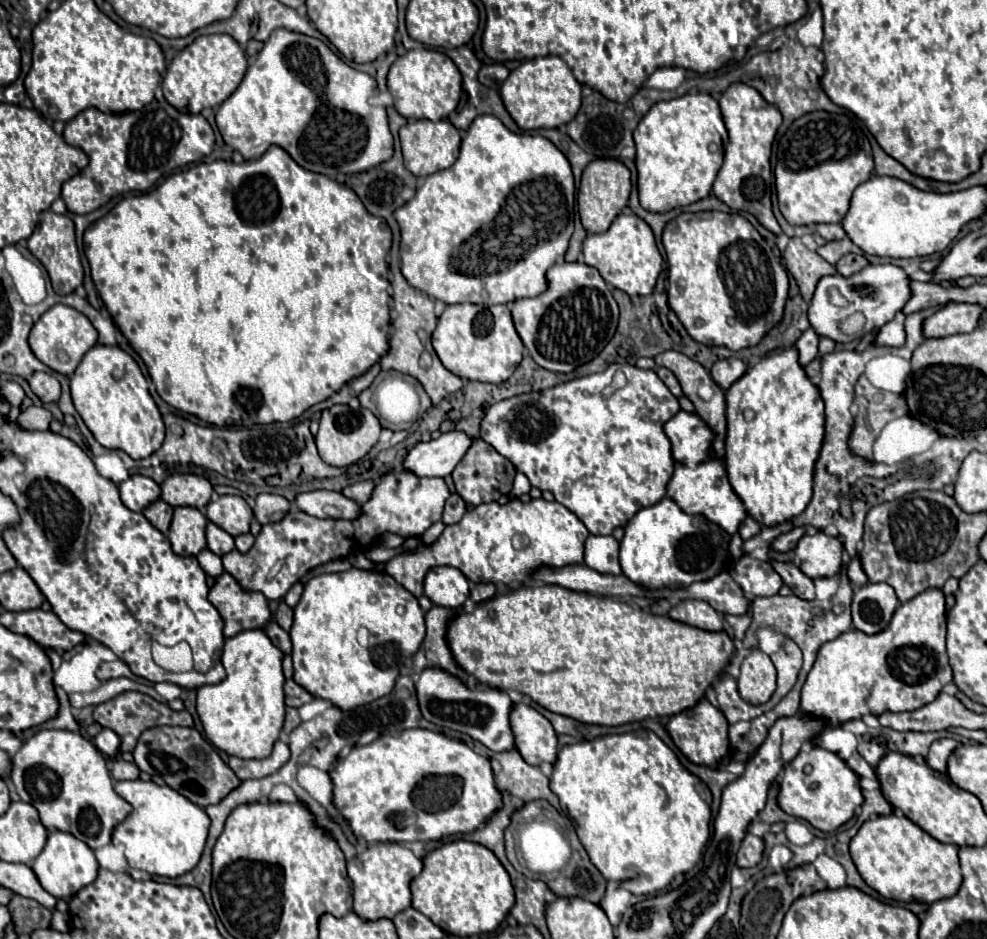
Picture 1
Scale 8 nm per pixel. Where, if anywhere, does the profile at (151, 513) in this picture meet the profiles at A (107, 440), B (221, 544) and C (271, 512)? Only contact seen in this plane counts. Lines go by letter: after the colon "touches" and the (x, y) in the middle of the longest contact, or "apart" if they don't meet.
A: apart
B: apart
C: apart

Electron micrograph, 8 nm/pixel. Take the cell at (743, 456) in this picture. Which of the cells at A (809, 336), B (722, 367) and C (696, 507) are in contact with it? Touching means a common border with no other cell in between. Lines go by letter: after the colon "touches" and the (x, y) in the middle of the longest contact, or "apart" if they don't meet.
A: touches (797, 357)
B: touches (737, 380)
C: touches (733, 489)

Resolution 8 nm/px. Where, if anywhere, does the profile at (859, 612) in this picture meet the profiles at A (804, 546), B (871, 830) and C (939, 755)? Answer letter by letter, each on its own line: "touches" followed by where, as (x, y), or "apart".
A: apart
B: apart
C: apart

